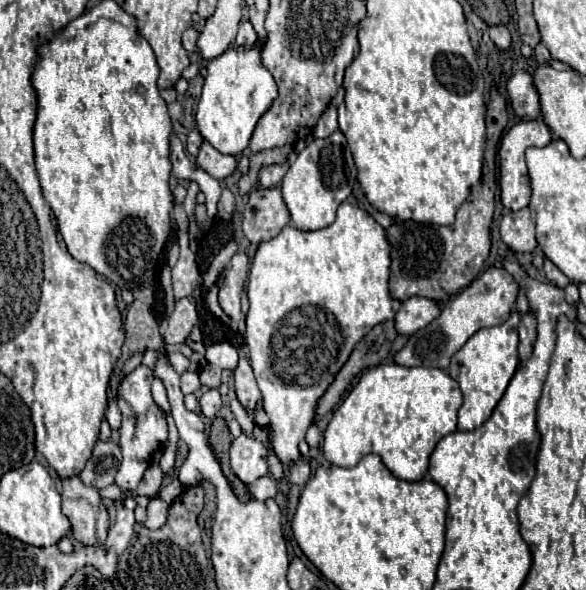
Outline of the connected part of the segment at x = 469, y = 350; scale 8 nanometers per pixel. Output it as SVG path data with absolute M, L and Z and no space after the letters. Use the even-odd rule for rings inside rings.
M519 292L517 310L513 312L513 316L509 320L505 320L499 326L483 328L483 330L475 332L465 342L465 346L451 358L449 374L459 382L461 392L463 392L463 406L459 408L457 430L471 432L477 426L481 426L491 416L497 402L505 394L505 390L509 386L509 380L513 378L513 374L517 372L517 366L519 366L519 358L517 358L517 344L519 344L517 326L519 326L519 312L525 312L525 310L529 310L529 302L527 302L525 292Z

